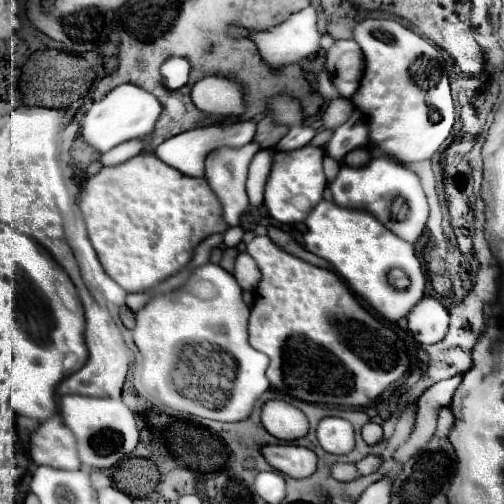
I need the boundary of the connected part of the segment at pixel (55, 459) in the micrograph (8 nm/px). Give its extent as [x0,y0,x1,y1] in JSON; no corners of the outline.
[28,415,80,471]

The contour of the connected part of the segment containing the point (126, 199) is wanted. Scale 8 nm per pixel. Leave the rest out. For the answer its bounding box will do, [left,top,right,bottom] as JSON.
[80,151,228,293]

